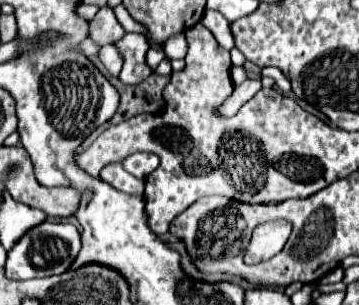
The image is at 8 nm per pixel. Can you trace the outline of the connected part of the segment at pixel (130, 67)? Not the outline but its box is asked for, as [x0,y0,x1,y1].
[116,32,184,86]

